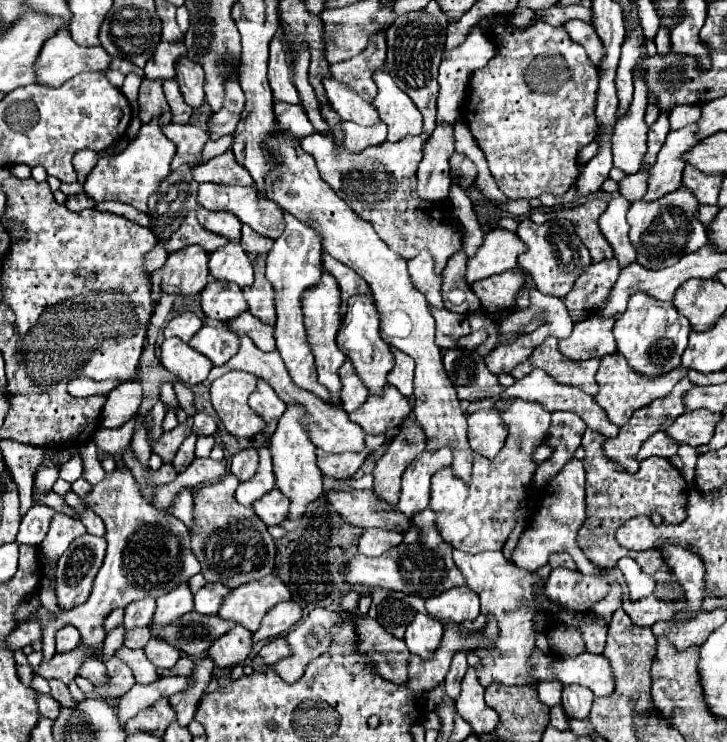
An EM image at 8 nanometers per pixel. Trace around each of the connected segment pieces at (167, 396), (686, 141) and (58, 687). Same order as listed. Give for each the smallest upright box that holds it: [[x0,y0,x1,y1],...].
[[160,383,178,409],[644,123,698,201],[50,679,76,707]]

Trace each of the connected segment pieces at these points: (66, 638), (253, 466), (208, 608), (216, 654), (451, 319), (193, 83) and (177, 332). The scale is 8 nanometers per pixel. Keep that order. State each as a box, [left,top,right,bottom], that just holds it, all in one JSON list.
[[56,625,78,653],[230,449,258,483],[194,583,230,615],[208,625,252,667],[432,307,471,349],[176,57,206,107],[164,311,202,341]]

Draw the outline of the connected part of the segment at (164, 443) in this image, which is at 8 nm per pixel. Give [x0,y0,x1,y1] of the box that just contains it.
[154,423,192,463]

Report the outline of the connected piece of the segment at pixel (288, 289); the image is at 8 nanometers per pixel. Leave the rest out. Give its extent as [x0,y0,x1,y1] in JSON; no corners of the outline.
[266,211,326,401]

